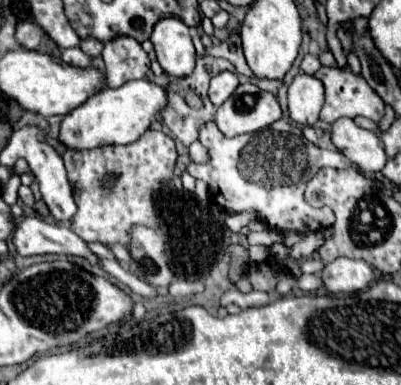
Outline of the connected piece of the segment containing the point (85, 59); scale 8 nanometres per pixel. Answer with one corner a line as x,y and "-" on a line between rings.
70,47
62,51
62,61
76,65
76,67
88,67
90,65
90,57
80,49
80,47

